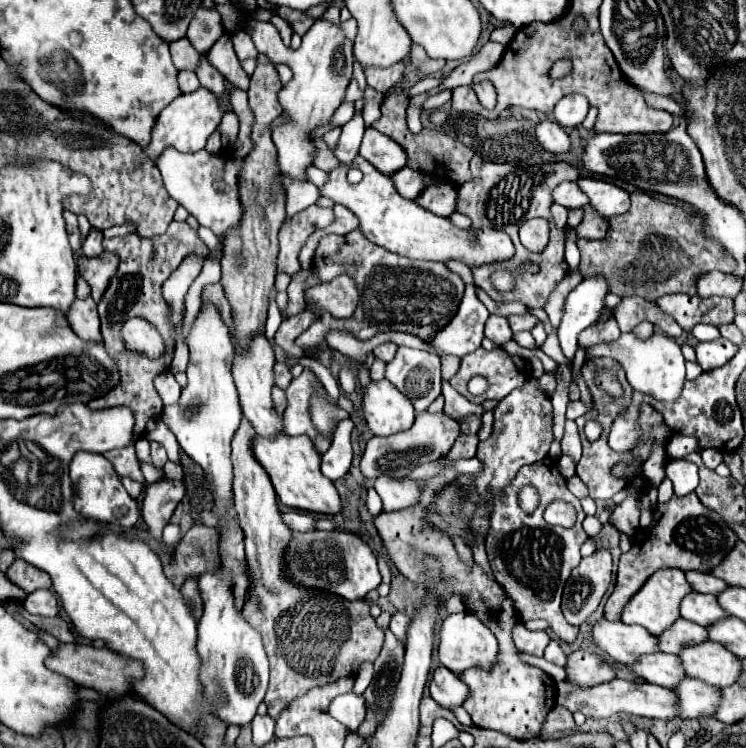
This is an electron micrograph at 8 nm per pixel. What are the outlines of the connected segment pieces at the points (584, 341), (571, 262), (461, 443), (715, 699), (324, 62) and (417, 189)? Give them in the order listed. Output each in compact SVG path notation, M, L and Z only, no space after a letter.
M605 321L605 323L595 323L587 329L583 329L583 333L579 333L579 345L597 345L597 343L609 343L619 339L621 331L617 327L617 321Z
M567 225L565 232L567 235L567 240L565 242L565 259L571 272L578 271L580 252L576 244L577 237L575 230L573 227Z
M459 435L455 445L451 447L449 451L449 457L455 461L455 459L469 459L469 457L475 457L475 451L477 451L477 437L473 435Z
M685 679L675 689L679 695L679 717L711 717L713 709L719 707L719 687L707 685L699 679Z
M317 19L313 27L303 35L301 47L297 51L287 49L287 53L279 32L271 23L249 21L247 31L259 53L267 55L274 64L288 65L293 71L293 79L279 91L279 103L287 121L273 129L273 143L277 147L277 165L281 177L307 181L307 167L313 165L317 155L313 131L327 125L337 107L345 101L345 91L353 77L353 43L345 39L337 25L325 19Z
M401 169L395 175L391 175L395 187L399 189L399 193L403 193L403 197L407 199L417 199L423 189L425 189L425 181L423 181L423 173L415 171L415 169Z

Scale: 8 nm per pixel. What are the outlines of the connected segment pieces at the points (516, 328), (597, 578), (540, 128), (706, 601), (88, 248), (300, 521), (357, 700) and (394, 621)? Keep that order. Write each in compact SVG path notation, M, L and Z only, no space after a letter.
M511 315L509 317L509 325L513 329L513 333L519 333L519 331L531 331L535 325L539 323L539 319L535 315Z
M597 549L591 557L583 557L571 571L563 589L563 615L571 625L585 623L597 609L601 597L611 583L611 553Z
M541 121L537 127L535 127L535 137L539 141L539 145L545 149L545 151L551 151L551 153L567 153L571 149L569 145L569 137L565 133L565 129L555 123L555 121Z
M691 591L683 601L681 601L681 617L687 621L693 621L701 627L709 627L715 621L729 617L729 613L725 613L719 603L717 597L713 595L703 595L703 593L695 593Z
M91 229L91 233L87 235L87 239L83 243L83 255L87 255L87 257L101 255L101 251L103 251L101 241L103 241L103 233L97 229Z
M289 511L289 513L281 513L285 525L293 531L311 531L315 529L315 519L307 513L297 513L297 511Z
M347 693L347 695L339 695L331 707L329 713L341 721L345 727L349 727L351 731L357 731L357 727L363 723L365 713L367 713L367 705L365 705L365 697L357 695L357 693Z
M393 613L393 615L391 615L389 629L391 629L397 637L401 637L403 641L405 641L405 635L407 635L407 625L409 625L407 615L403 615L403 613Z

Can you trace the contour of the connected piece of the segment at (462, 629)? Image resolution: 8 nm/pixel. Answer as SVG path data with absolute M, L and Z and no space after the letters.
M461 611L461 613L449 615L443 621L439 635L441 635L439 661L441 661L441 665L451 669L453 673L461 675L465 669L471 669L471 667L479 667L479 669L485 669L485 671L493 669L493 665L497 661L497 655L499 655L497 639L473 613Z

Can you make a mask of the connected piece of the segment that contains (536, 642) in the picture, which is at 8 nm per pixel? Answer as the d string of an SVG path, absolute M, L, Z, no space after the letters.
M517 621L515 629L511 633L513 633L515 647L519 651L543 657L543 651L545 651L545 647L549 643L549 637L547 637L545 631L529 631L521 621Z

